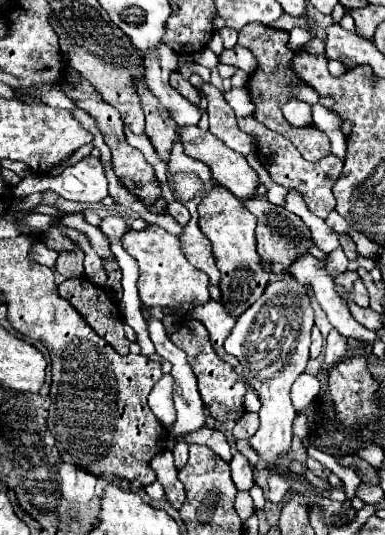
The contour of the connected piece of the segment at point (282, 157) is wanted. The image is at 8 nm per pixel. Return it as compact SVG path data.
M242 118L242 120L238 120L238 126L246 134L252 134L252 136L258 136L260 138L258 158L264 164L264 168L268 170L268 174L272 176L274 182L282 184L284 188L296 188L298 192L302 192L306 196L308 208L316 216L320 216L320 218L326 218L334 210L336 200L334 200L334 194L332 194L332 186L334 186L334 182L338 180L338 176L342 172L342 160L340 158L336 158L334 154L330 154L330 156L326 156L320 162L308 162L308 160L304 160L300 156L300 152L296 150L296 146L288 138L280 136L278 132L268 130L258 120L254 120L254 118Z

